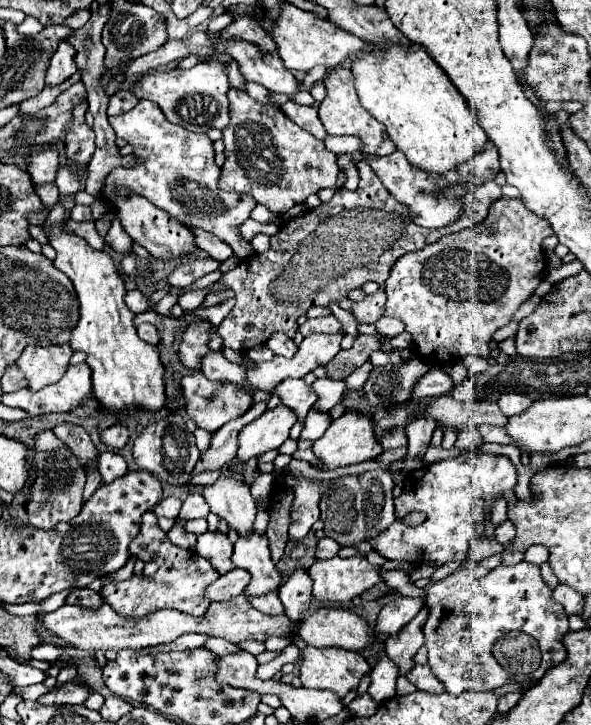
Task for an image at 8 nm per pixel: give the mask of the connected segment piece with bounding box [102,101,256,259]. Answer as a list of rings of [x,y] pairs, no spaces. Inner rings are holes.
[[[138,101],[138,105],[134,109],[130,109],[128,113],[122,113],[118,117],[108,117],[108,121],[110,121],[116,137],[126,139],[134,147],[132,155],[136,157],[134,165],[116,167],[104,179],[102,199],[106,201],[108,209],[112,207],[112,201],[114,201],[114,195],[118,193],[118,187],[126,187],[126,191],[134,191],[136,195],[142,195],[144,199],[148,199],[150,203],[154,203],[156,207],[160,207],[162,211],[166,211],[168,215],[178,219],[178,223],[182,223],[184,227],[204,229],[204,231],[214,233],[218,239],[222,239],[224,243],[228,243],[236,251],[238,259],[246,259],[246,257],[250,257],[254,253],[252,243],[242,237],[240,225],[250,217],[252,209],[256,207],[256,201],[250,195],[228,193],[228,191],[222,191],[218,187],[220,167],[214,161],[212,141],[208,139],[206,133],[190,133],[184,127],[178,127],[178,125],[170,123],[166,119],[166,115],[162,115],[162,111],[158,111],[158,105],[150,103],[150,101]]]

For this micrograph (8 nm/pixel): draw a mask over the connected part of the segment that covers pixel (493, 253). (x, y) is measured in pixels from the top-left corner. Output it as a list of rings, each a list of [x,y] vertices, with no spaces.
[[[502,197],[502,199],[498,199],[498,201],[492,203],[492,207],[490,207],[490,211],[488,211],[488,217],[486,217],[482,223],[478,223],[478,225],[474,225],[474,227],[470,227],[470,229],[458,231],[458,233],[444,235],[444,237],[438,239],[436,243],[426,245],[422,251],[412,251],[410,255],[402,255],[402,259],[398,259],[398,261],[394,263],[394,267],[392,267],[392,271],[390,271],[390,277],[386,279],[384,291],[386,291],[388,301],[386,301],[386,307],[384,307],[384,309],[386,309],[384,315],[396,317],[396,319],[400,319],[400,321],[406,325],[406,331],[412,335],[414,351],[416,351],[416,355],[418,355],[420,359],[426,359],[426,361],[432,361],[432,363],[444,363],[444,361],[460,359],[460,357],[466,357],[466,355],[480,355],[480,357],[488,359],[488,357],[490,357],[490,347],[488,347],[488,343],[490,343],[492,335],[494,335],[500,327],[504,327],[504,325],[508,325],[508,323],[512,321],[516,309],[534,293],[534,289],[536,289],[536,287],[540,285],[540,281],[544,279],[544,273],[546,273],[546,257],[544,257],[544,253],[542,253],[542,239],[546,239],[546,237],[552,235],[552,233],[554,233],[554,231],[552,231],[550,223],[546,223],[546,219],[542,219],[542,217],[534,215],[530,209],[526,209],[520,199],[506,199],[506,197]]]

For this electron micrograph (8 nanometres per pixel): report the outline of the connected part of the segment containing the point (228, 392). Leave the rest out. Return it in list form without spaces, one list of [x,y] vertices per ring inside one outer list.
[[[202,371],[186,373],[180,383],[182,383],[182,393],[184,393],[188,417],[198,427],[202,427],[210,433],[220,429],[224,423],[236,419],[238,415],[242,415],[252,405],[252,397],[246,391],[242,391],[236,383],[232,383],[232,381],[210,381]]]

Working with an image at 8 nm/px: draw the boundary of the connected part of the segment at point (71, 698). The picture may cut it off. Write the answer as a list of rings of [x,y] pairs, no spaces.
[[[66,683],[64,687],[58,687],[50,693],[44,693],[42,697],[38,697],[38,701],[46,703],[46,705],[54,705],[54,703],[82,705],[90,695],[92,695],[92,689],[86,683]]]

